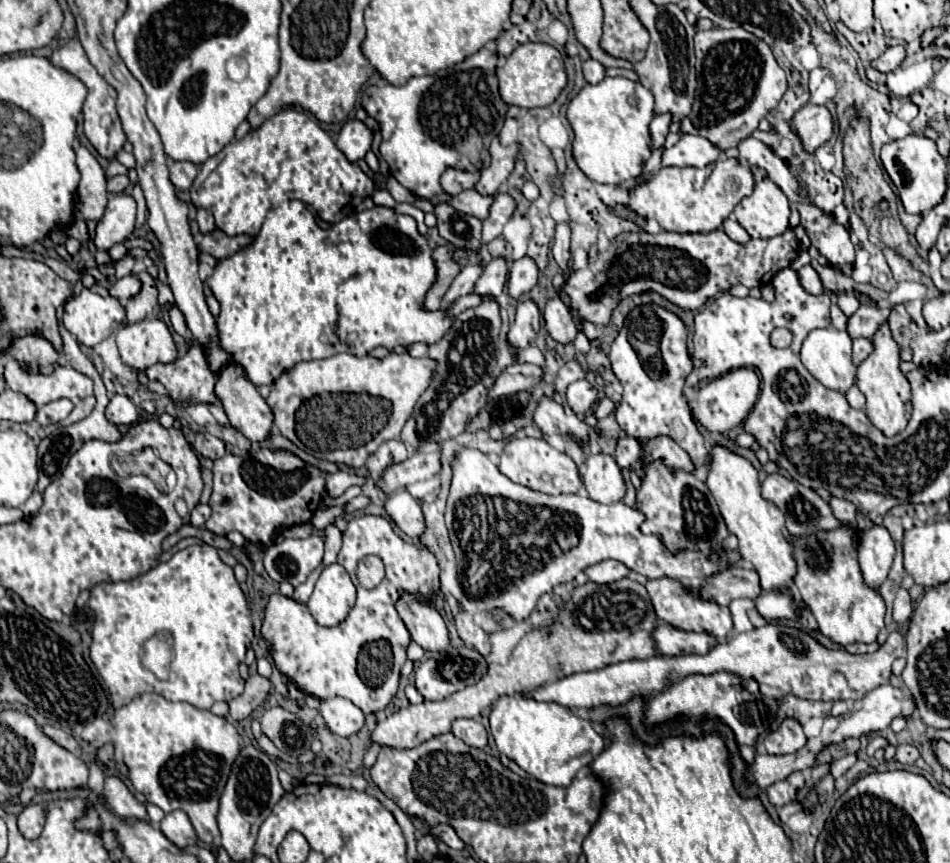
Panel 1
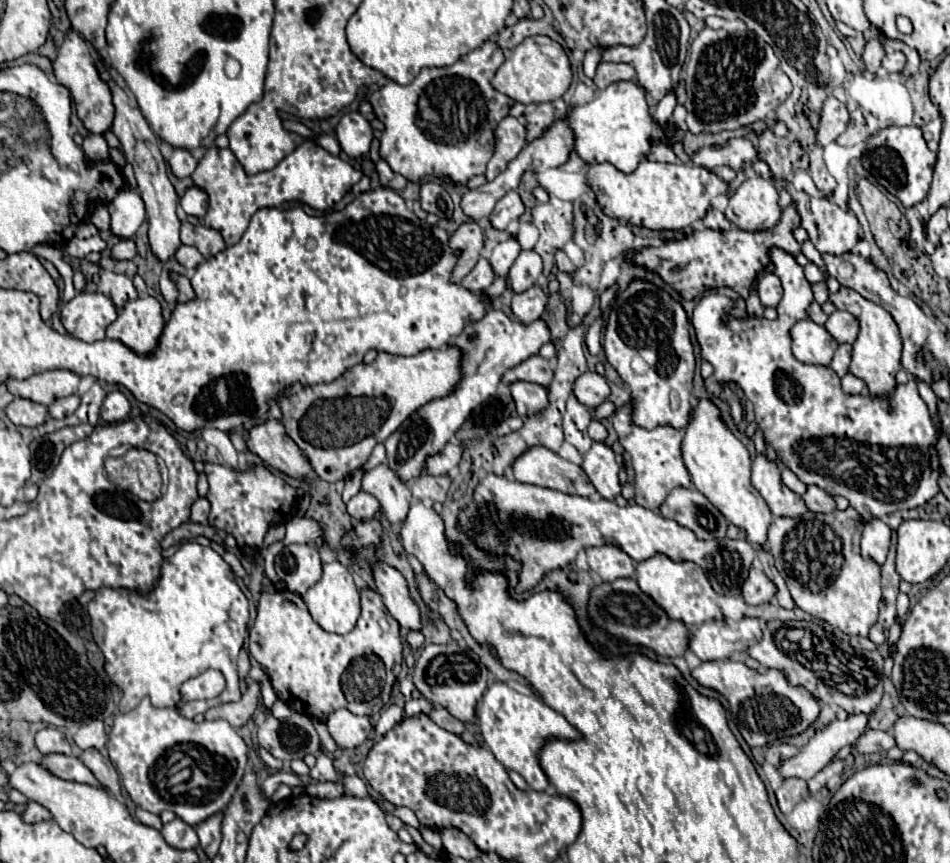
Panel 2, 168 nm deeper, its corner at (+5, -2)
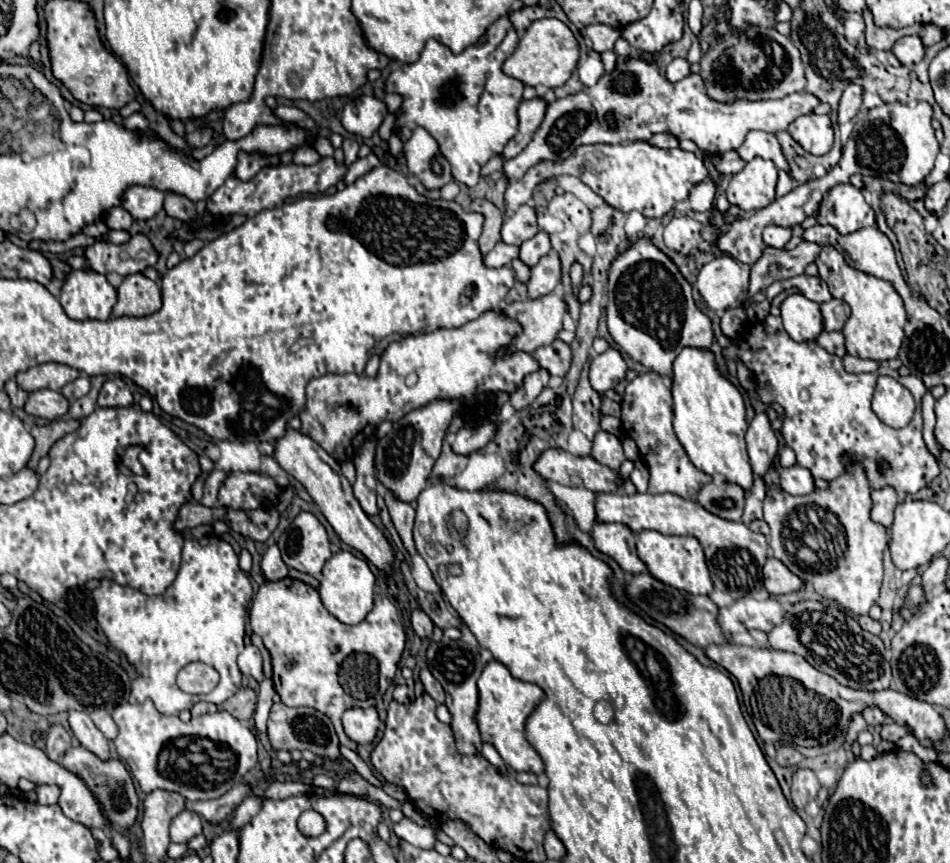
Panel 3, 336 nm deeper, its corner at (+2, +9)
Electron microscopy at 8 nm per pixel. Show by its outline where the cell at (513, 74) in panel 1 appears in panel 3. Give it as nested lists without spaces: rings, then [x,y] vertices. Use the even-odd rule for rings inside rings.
[[[540,19],[534,21],[524,35],[520,37],[520,45],[516,51],[504,61],[502,71],[514,79],[520,79],[526,85],[546,85],[546,87],[560,87],[564,85],[572,71],[576,69],[580,57],[580,47],[568,25],[564,25],[560,19]]]

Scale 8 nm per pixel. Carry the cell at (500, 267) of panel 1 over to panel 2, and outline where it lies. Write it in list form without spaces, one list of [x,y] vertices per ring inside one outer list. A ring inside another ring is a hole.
[[[509,238],[505,242],[499,242],[495,248],[493,248],[493,254],[489,258],[489,264],[495,272],[495,276],[507,276],[511,264],[515,262],[515,258],[519,256],[521,248],[519,248],[519,242],[515,238]]]

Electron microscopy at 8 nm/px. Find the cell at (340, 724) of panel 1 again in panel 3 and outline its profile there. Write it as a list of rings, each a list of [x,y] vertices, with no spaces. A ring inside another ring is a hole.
[[[374,707],[368,709],[348,709],[342,717],[342,725],[346,735],[358,745],[368,745],[374,741],[380,719]]]

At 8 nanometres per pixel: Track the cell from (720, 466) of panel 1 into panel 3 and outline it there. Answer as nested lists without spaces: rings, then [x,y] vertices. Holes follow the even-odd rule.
[[[684,347],[680,351],[672,363],[672,403],[674,431],[690,461],[708,475],[726,475],[728,481],[748,489],[752,485],[752,467],[744,443],[748,429],[744,399],[738,387],[720,373],[710,349]]]

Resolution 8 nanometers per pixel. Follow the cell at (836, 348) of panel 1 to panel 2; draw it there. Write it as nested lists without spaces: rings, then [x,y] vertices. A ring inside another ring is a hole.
[[[801,320],[791,328],[793,338],[793,356],[803,364],[829,366],[835,350],[839,348],[837,340],[829,336],[823,326],[817,326],[813,320]]]

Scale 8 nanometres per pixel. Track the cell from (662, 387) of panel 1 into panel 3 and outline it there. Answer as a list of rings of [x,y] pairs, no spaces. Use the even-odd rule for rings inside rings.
[[[638,237],[634,243],[630,243],[618,257],[614,257],[610,269],[608,269],[608,307],[606,307],[606,319],[608,319],[608,331],[614,337],[614,341],[638,363],[642,363],[648,369],[654,369],[660,375],[670,377],[672,373],[672,361],[684,347],[700,347],[708,349],[714,341],[712,321],[706,313],[702,313],[694,299],[692,299],[692,287],[682,277],[674,261],[664,255],[648,237]]]

